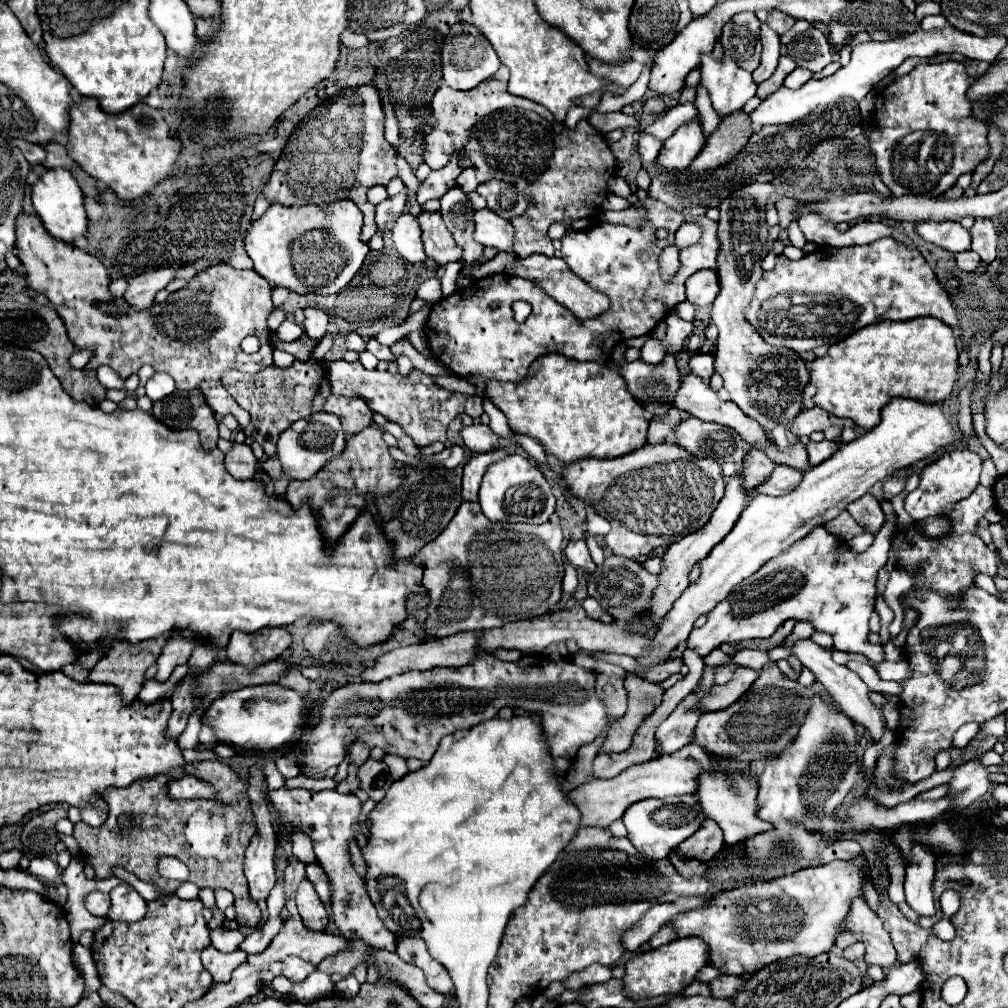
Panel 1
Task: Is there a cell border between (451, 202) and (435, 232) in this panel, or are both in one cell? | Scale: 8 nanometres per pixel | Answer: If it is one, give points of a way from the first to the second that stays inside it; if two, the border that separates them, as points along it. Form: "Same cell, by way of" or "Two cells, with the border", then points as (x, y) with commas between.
Two cells, with the border (440, 211), (441, 216), (445, 221), (447, 230), (455, 239), (455, 242), (457, 242), (457, 244), (463, 249), (464, 262)

